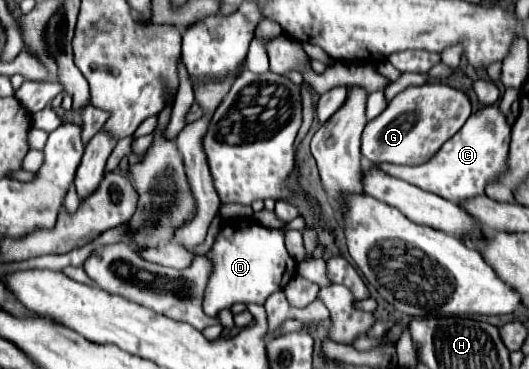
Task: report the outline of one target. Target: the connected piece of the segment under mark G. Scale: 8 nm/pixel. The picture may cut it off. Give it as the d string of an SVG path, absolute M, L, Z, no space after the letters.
M443 83L407 87L387 105L387 109L379 117L365 125L361 135L361 153L367 161L373 163L427 163L427 159L431 159L439 151L439 147L463 127L469 115L471 103L463 91L457 91Z

